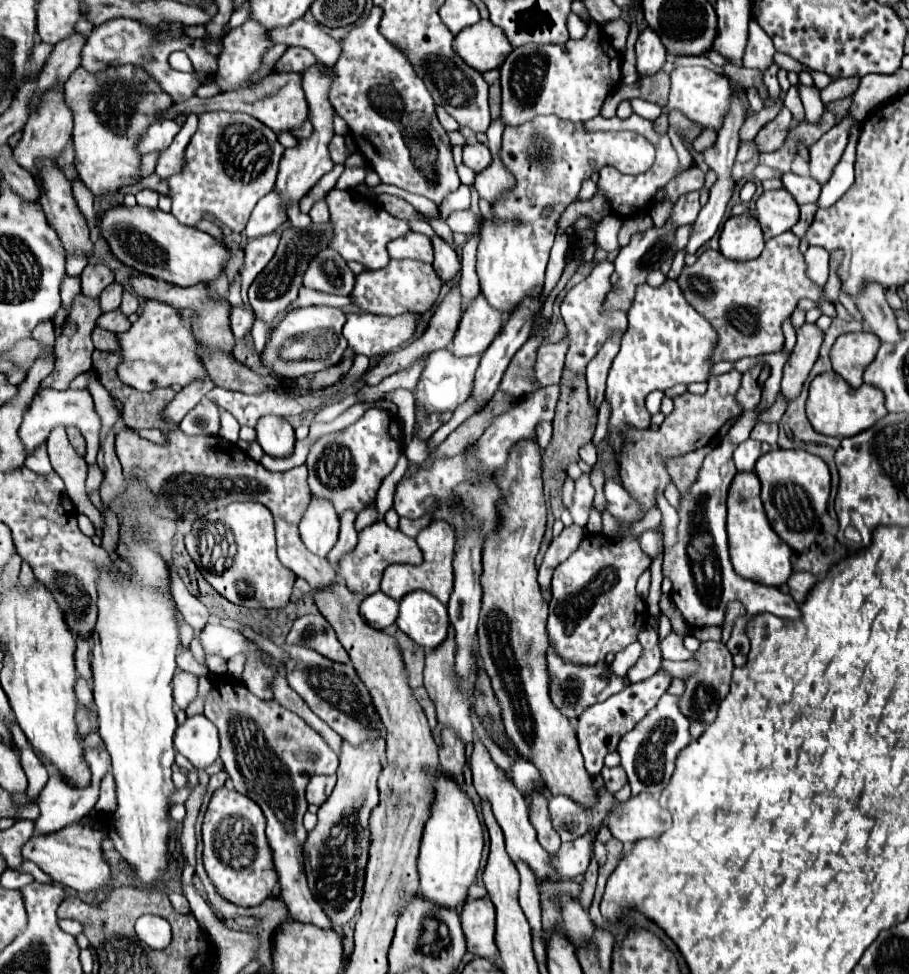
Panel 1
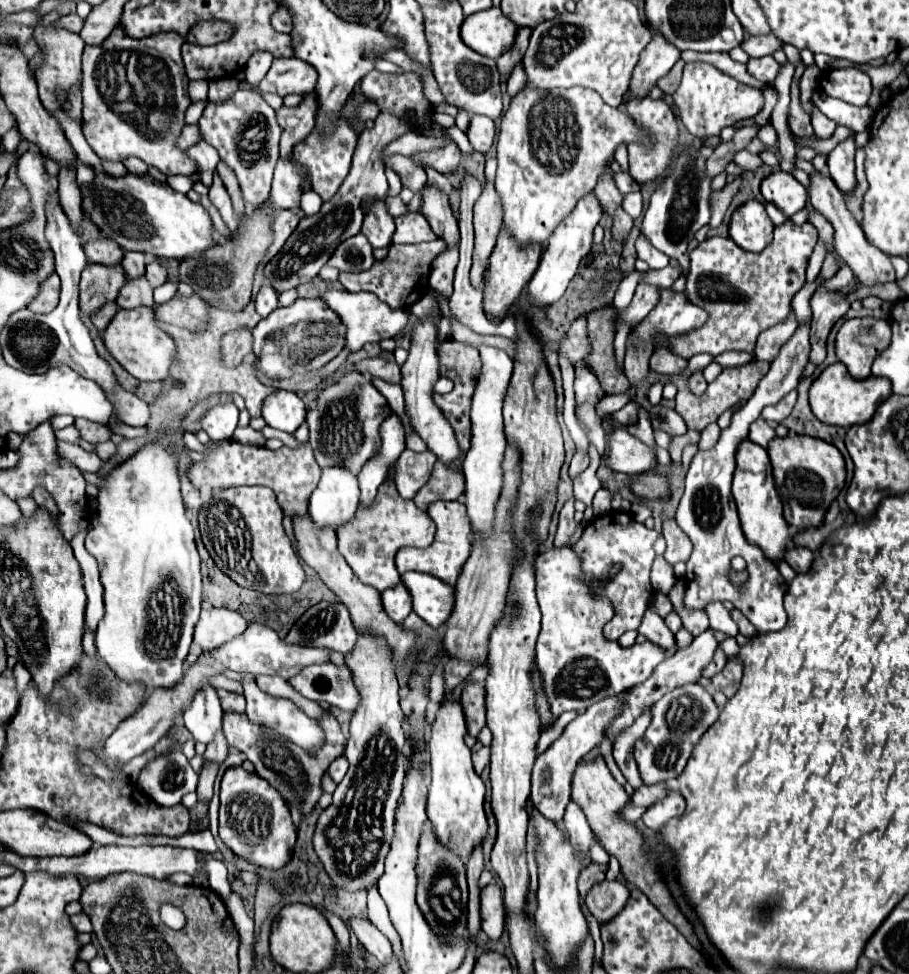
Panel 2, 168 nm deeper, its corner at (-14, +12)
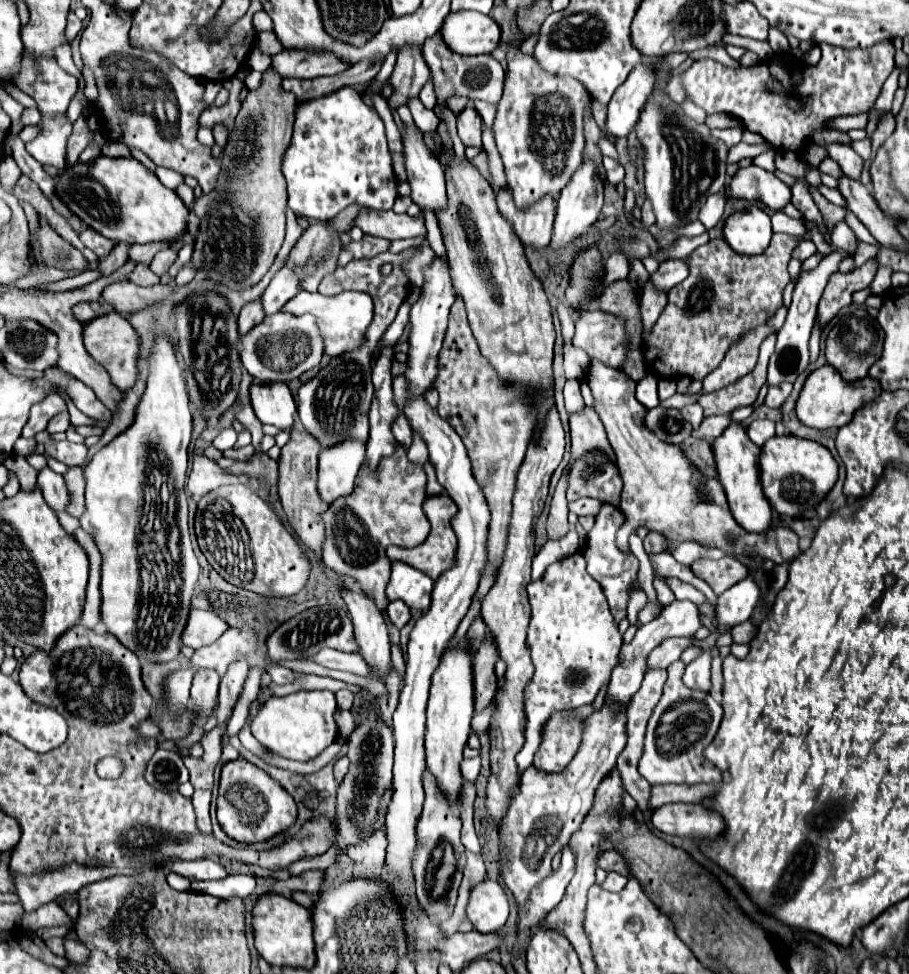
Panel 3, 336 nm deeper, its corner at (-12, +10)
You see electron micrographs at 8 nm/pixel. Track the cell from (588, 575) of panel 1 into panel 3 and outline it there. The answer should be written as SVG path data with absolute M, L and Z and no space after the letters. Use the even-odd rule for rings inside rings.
M603 504L601 506L601 512L597 514L595 518L595 526L593 530L587 534L587 544L583 548L583 556L587 560L587 572L601 584L605 596L607 596L607 602L609 602L609 608L611 608L611 614L615 618L615 622L619 624L621 620L627 618L627 602L629 602L629 592L633 588L641 588L639 584L639 578L637 578L637 572L639 572L639 560L631 554L631 552L621 552L617 548L617 542L615 542L615 534L617 530L625 524L625 516L619 508L611 506L611 504Z

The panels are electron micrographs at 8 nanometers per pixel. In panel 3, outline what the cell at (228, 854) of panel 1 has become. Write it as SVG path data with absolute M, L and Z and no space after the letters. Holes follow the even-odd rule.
M247 760L227 762L221 770L219 798L217 798L217 820L223 832L239 844L255 844L265 842L281 832L297 820L297 806L293 798L275 782L269 774L259 770Z

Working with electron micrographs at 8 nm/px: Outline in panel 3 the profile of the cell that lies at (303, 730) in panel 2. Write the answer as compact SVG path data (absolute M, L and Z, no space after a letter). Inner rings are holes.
M329 690L297 692L289 696L271 696L261 706L251 720L251 734L271 752L299 762L309 762L317 758L327 746L333 744L337 736L337 724L333 720L335 694Z

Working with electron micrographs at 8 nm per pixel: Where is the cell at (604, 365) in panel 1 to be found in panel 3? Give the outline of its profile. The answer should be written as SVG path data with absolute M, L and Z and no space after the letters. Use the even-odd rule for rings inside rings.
M665 260L655 274L651 274L651 282L655 290L659 292L669 292L673 286L683 282L687 278L689 270L685 260Z

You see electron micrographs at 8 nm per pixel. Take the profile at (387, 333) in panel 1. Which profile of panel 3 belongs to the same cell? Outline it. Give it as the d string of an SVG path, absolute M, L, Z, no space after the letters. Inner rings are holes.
M299 292L283 306L283 312L295 316L305 312L313 314L325 340L325 352L329 356L341 356L365 342L365 332L373 322L373 298L365 292L341 292L337 296L321 296L321 292Z

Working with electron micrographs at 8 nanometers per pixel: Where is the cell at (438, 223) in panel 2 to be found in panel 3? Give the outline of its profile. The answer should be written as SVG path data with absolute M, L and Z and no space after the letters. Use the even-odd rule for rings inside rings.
M405 128L403 148L411 186L411 200L421 210L431 210L435 214L441 212L441 208L445 208L447 204L447 192L445 192L445 172L439 160L425 146L423 136L409 128Z

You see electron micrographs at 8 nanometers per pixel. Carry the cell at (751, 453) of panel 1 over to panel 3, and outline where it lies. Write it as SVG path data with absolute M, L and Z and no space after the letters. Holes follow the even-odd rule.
M753 420L747 428L747 436L757 444L757 446L763 446L769 438L775 436L775 422L771 420Z

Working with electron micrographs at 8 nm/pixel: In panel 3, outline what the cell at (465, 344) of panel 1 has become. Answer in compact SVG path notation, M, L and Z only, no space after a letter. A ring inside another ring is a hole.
M509 190L497 192L497 208L505 220L513 224L513 232L519 236L521 244L529 246L531 250L541 250L549 244L553 232L553 218L555 218L555 200L545 196L539 204L519 210L513 204Z

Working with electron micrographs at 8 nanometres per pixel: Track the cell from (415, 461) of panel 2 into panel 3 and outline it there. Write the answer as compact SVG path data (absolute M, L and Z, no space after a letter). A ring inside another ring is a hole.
M413 436L413 444L411 444L411 448L407 450L407 458L409 458L409 462L413 462L413 464L417 464L417 466L423 466L423 464L429 462L425 442L423 442L419 436Z

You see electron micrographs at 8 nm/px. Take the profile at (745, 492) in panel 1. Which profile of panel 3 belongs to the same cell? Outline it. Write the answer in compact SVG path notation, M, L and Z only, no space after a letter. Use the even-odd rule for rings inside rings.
M729 424L719 438L713 442L713 454L717 462L719 482L723 484L723 490L727 494L727 502L731 508L733 518L741 528L747 532L765 532L771 528L771 504L763 494L761 482L759 482L759 456L761 448L753 444L741 424Z

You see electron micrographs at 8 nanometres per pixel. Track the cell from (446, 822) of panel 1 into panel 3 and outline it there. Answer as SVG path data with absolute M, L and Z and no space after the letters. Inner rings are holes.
M467 646L457 650L447 650L441 658L439 668L433 674L431 694L427 704L427 734L425 734L425 752L427 752L427 768L435 776L441 792L453 804L461 796L465 778L461 776L459 762L463 760L463 748L467 746L467 738L471 734L471 718L473 718L473 676L471 676L471 652Z

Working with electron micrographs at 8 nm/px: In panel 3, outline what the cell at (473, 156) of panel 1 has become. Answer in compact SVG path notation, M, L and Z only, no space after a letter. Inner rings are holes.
M467 106L459 118L457 118L457 134L465 146L481 146L481 134L483 134L483 120L479 112L471 106Z

